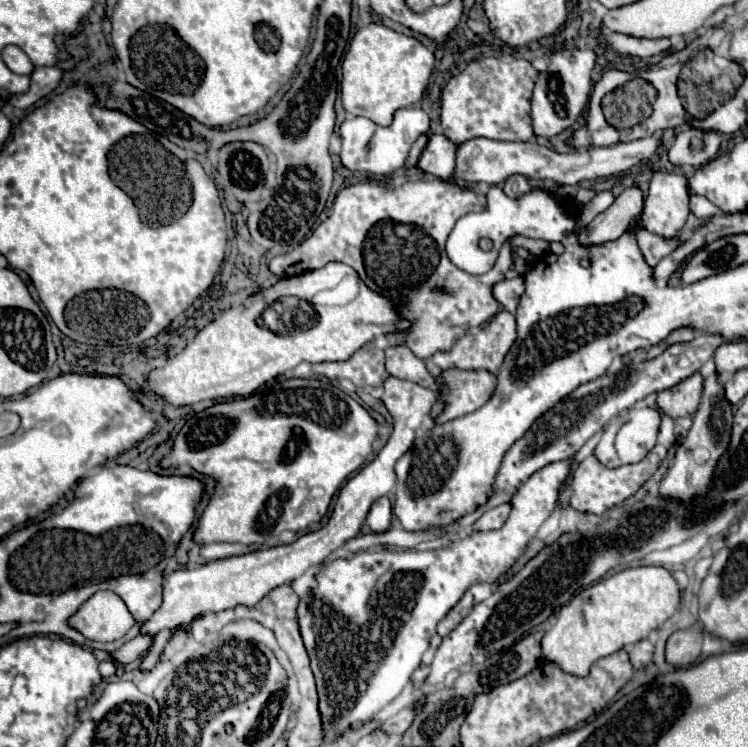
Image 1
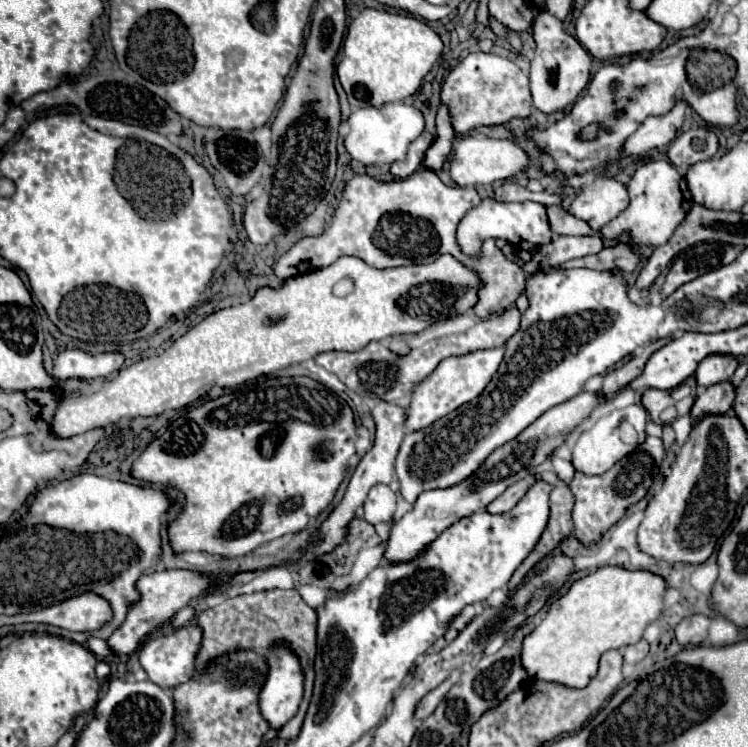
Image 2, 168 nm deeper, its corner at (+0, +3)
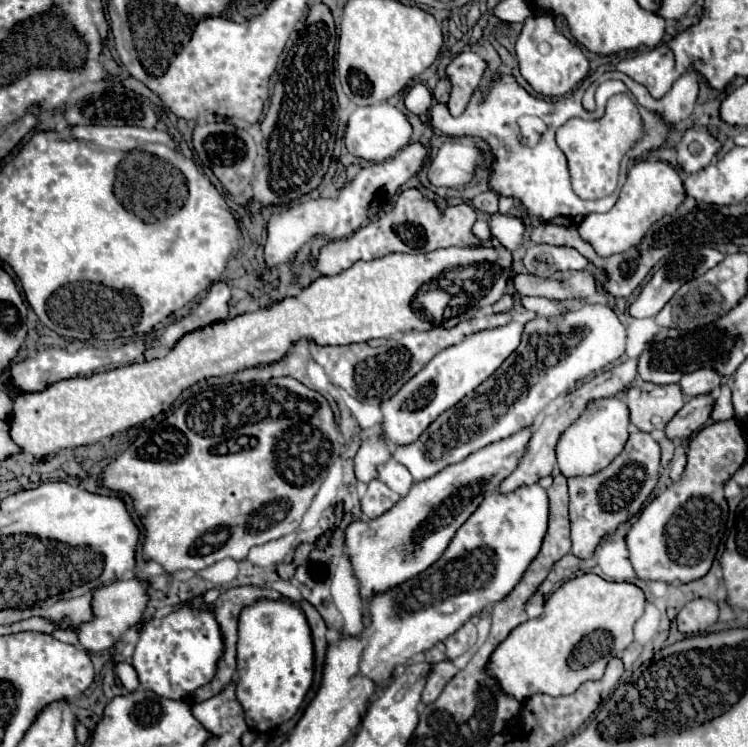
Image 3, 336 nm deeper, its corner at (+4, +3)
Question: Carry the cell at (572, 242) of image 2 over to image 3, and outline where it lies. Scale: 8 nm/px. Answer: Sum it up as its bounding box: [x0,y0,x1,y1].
[523,245,589,277]

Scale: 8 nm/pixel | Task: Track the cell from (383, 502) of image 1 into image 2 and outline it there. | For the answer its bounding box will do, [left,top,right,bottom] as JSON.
[363,485,395,525]

